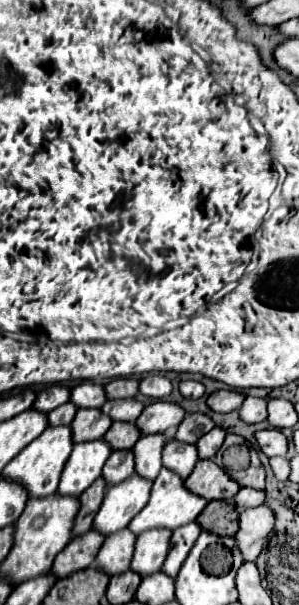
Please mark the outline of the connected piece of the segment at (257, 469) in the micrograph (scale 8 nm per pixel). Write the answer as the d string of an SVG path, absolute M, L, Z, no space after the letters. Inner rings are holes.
M251 449L251 463L243 471L231 471L231 477L241 485L241 487L255 487L255 489L265 489L265 469L259 461L259 453Z

